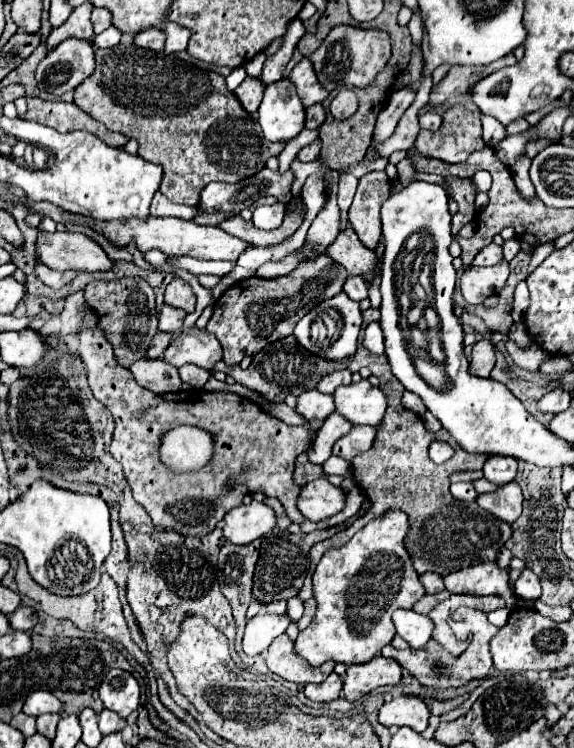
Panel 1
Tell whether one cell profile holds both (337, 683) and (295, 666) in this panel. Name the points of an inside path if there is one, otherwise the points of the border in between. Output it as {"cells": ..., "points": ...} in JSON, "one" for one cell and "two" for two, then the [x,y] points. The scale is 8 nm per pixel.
{"cells":"two","points":[[301,686],[310,683],[320,684],[329,677],[329,674],[331,674],[331,672],[334,672]]}

